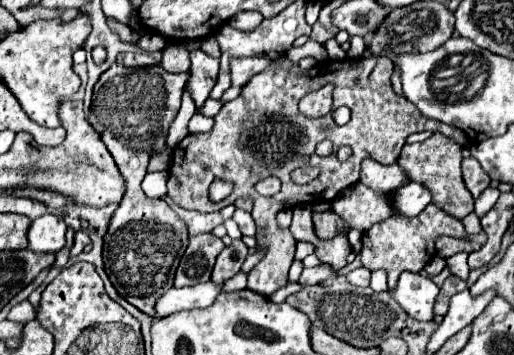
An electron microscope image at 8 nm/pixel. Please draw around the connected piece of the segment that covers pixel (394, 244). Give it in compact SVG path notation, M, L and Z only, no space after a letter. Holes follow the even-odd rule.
M429 204L419 216L415 218L409 218L411 220L411 228L401 224L399 216L391 216L383 222L377 222L375 226L371 226L365 234L363 234L363 248L359 252L359 258L363 262L363 266L371 272L375 270L385 270L387 272L387 284L389 284L389 290L393 290L397 286L397 278L401 272L419 272L423 270L423 266L433 258L433 242L439 238L439 236L453 236L453 238L469 238L469 240L475 240L479 244L485 244L487 236L485 232L481 234L467 234L461 220L449 216L447 212L443 212L439 206L435 204ZM413 220L415 220L415 226L413 226Z

